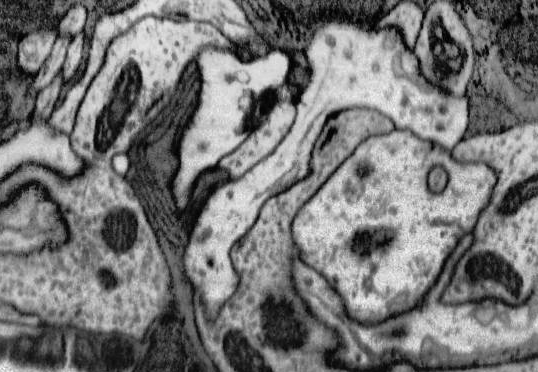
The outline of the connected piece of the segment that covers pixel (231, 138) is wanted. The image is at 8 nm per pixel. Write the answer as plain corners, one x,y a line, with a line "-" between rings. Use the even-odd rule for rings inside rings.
208,48
208,52
200,54
200,60
196,60
196,64
202,82
200,100
196,110
192,112
188,126
182,132
178,148
180,168
172,182
174,198
180,200
180,208
188,204
188,192
192,190
192,184
196,182
198,174
202,170
210,170
212,166
216,166
220,158
234,152
248,138
254,104
266,92
274,92
288,80
292,60
282,50
272,50
268,52
268,56
254,60
240,60
238,56
232,56
232,52
224,52
220,48

